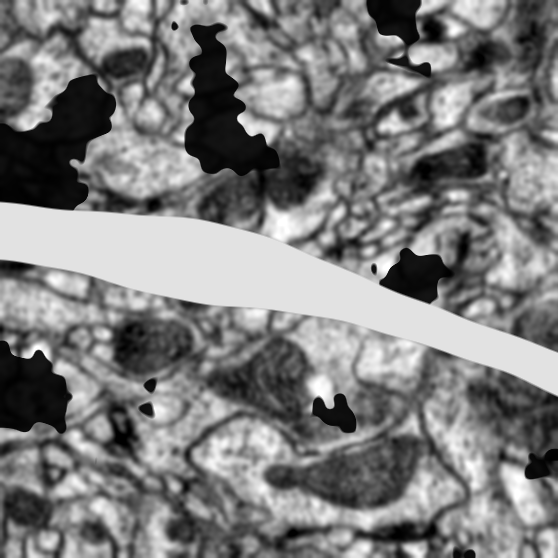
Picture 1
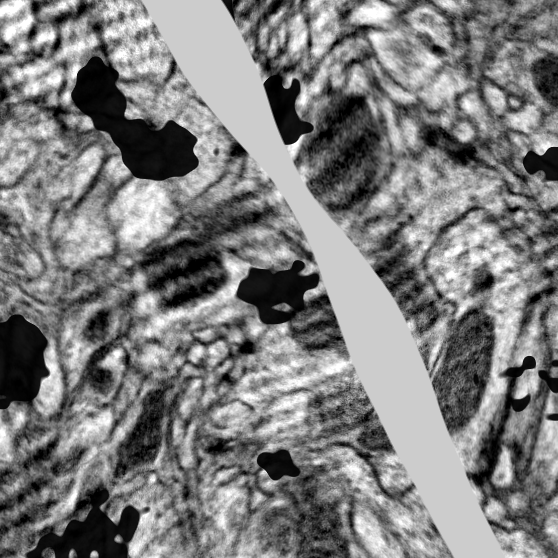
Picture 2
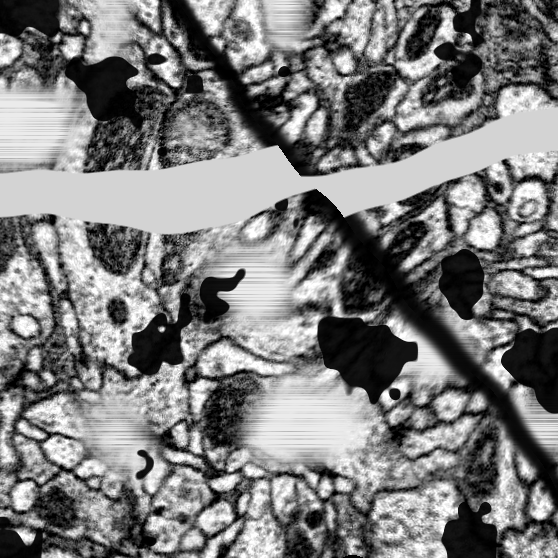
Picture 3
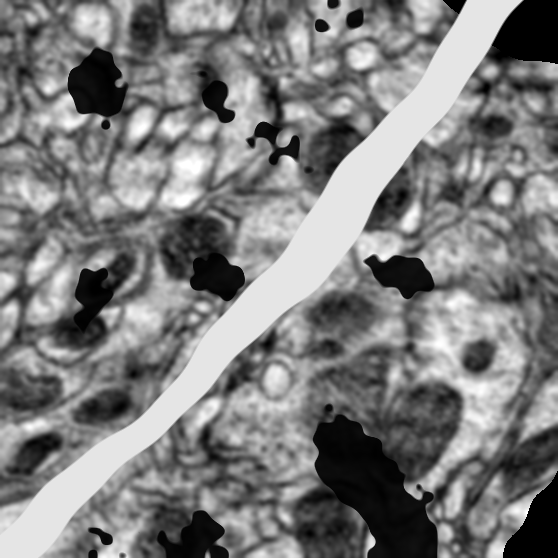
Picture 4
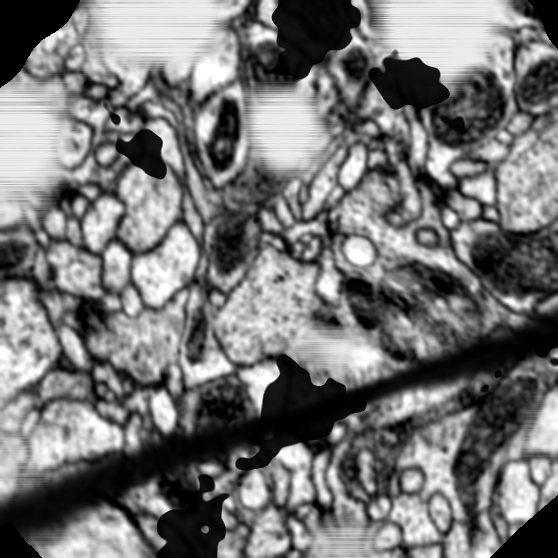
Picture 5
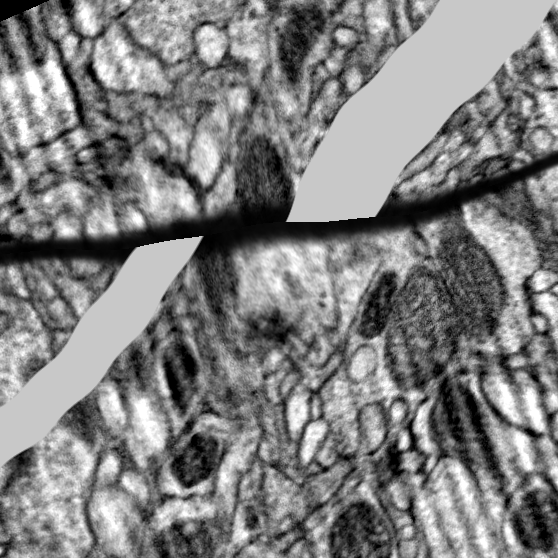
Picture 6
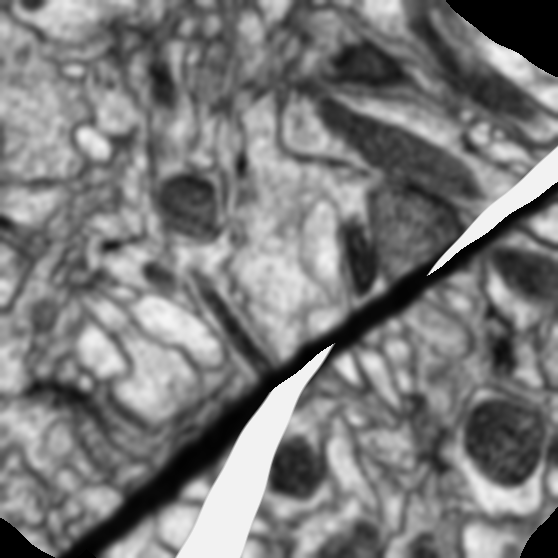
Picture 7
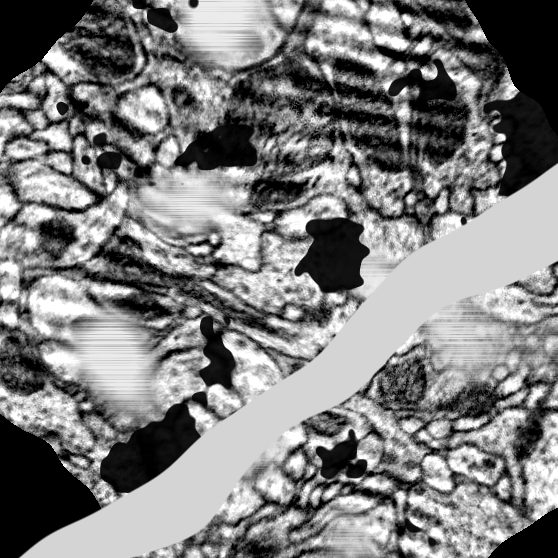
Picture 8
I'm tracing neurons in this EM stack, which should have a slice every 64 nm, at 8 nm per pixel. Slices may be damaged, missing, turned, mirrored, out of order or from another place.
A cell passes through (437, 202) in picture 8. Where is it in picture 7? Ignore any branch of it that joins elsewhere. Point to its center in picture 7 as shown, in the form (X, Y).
(292, 48)

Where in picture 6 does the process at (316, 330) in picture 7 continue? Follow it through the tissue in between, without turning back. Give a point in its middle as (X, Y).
(307, 327)

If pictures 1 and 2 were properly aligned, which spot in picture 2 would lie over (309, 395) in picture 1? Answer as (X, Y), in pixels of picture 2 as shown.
(342, 355)

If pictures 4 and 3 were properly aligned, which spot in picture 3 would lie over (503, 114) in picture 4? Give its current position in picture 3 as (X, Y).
(121, 520)

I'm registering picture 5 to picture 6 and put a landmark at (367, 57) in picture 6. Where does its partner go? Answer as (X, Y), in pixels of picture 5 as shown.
(259, 515)

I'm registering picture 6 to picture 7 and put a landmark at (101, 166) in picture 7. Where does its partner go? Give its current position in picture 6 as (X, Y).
(202, 68)

